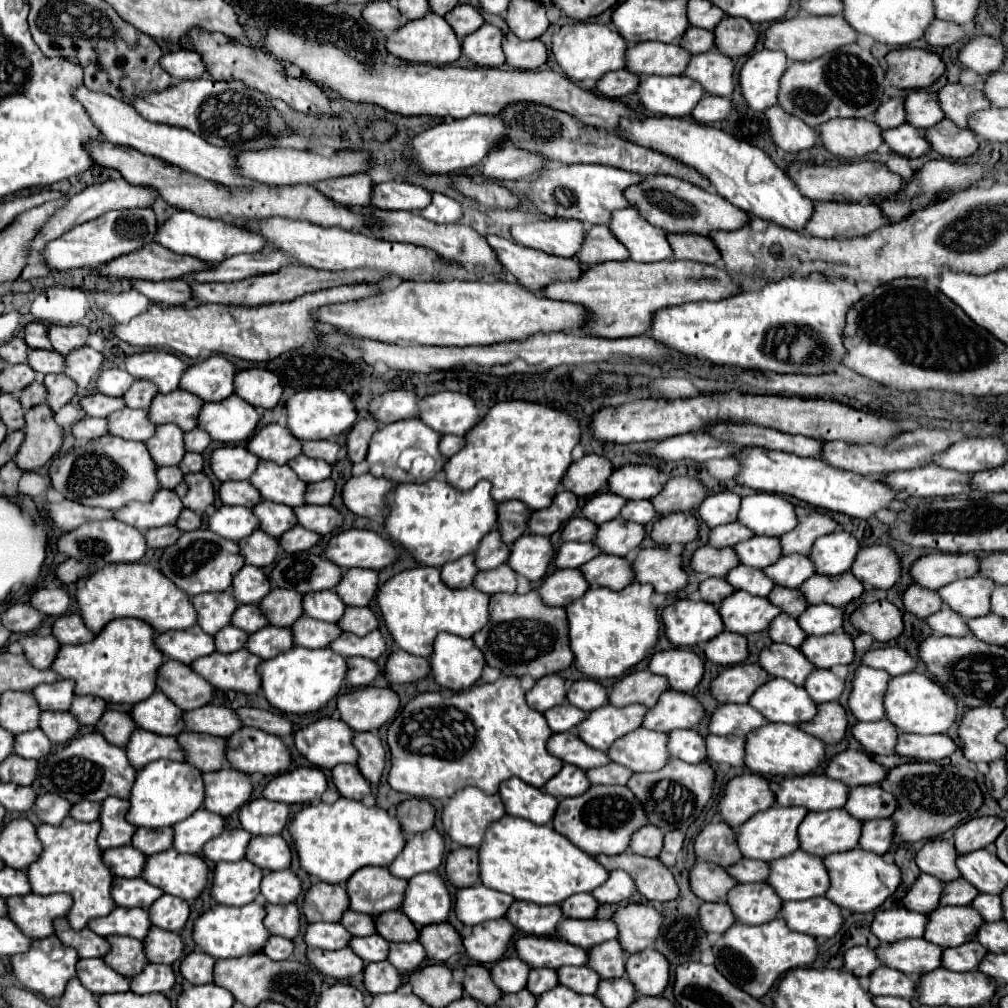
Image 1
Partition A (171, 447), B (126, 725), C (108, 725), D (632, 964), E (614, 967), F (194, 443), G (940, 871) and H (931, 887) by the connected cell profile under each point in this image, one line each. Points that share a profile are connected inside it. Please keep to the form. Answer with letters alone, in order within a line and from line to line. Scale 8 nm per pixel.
A
B C
D
E
F
G
H

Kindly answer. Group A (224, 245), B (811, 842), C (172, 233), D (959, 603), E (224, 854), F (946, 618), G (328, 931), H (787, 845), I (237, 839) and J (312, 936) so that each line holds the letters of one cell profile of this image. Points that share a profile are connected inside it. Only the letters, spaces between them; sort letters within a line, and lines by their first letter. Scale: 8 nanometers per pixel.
A C
B
D
E I
F
G J
H

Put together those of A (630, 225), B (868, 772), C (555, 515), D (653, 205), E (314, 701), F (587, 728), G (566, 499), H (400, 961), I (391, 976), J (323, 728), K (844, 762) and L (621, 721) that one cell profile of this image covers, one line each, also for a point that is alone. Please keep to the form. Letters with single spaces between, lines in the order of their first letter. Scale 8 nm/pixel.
A
B K
C G
D
E
F L
H
I
J

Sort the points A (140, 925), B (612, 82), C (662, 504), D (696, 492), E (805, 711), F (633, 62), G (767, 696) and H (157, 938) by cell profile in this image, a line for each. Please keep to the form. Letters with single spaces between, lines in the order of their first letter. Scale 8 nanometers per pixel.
A
B
C D
E G
F
H

